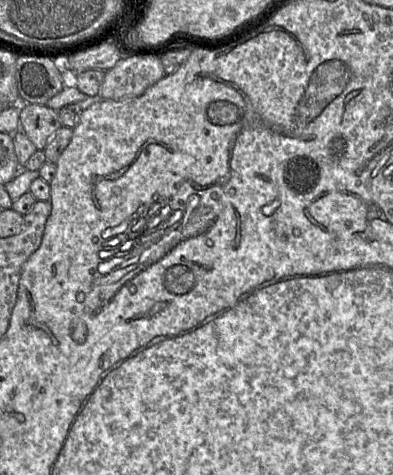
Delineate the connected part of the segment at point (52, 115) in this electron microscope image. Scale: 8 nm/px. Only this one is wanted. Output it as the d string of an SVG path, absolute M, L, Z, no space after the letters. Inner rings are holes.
M23 104L19 118L19 130L25 133L37 150L43 150L56 130L62 126L58 110L46 105Z

